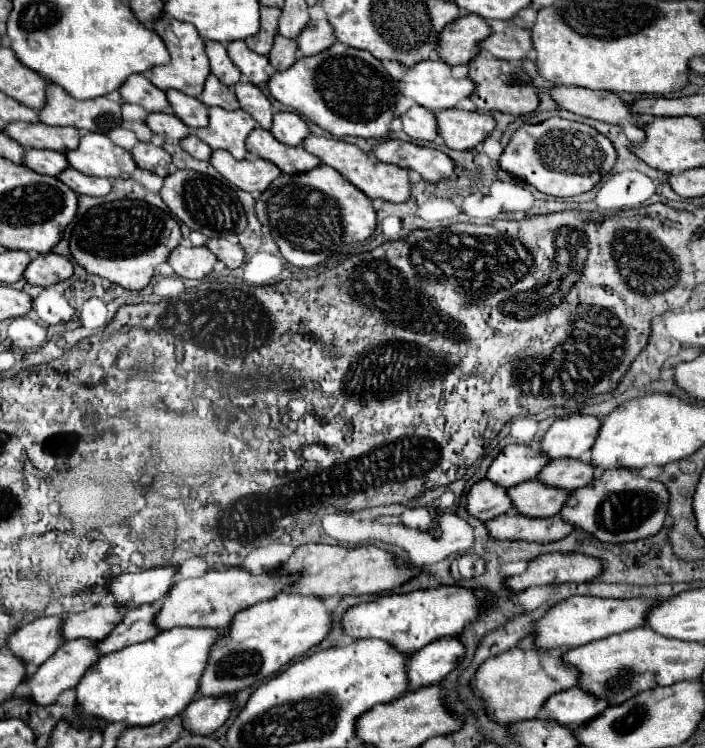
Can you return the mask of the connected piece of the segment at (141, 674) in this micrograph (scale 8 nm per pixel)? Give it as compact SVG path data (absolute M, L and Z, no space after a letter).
M174 628L152 640L132 644L120 652L100 656L76 684L76 712L82 718L148 726L178 716L194 698L208 648L224 630Z

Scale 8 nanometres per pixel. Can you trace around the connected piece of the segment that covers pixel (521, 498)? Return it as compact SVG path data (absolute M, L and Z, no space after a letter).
M536 480L512 486L506 492L512 500L514 510L528 518L556 516L568 498L568 492L560 492L558 488L544 488Z

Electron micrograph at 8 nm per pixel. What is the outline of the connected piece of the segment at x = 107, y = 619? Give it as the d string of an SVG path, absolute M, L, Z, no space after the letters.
M96 606L90 610L84 610L80 614L66 614L62 618L62 638L76 640L76 638L86 638L86 640L102 640L102 636L108 636L112 628L120 622L120 608L112 606Z

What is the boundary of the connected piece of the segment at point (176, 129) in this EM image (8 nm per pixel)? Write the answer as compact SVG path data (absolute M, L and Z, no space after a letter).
M152 112L146 118L148 128L154 134L160 134L170 140L184 140L188 134L192 134L192 128L188 128L176 114L166 114L166 112Z

